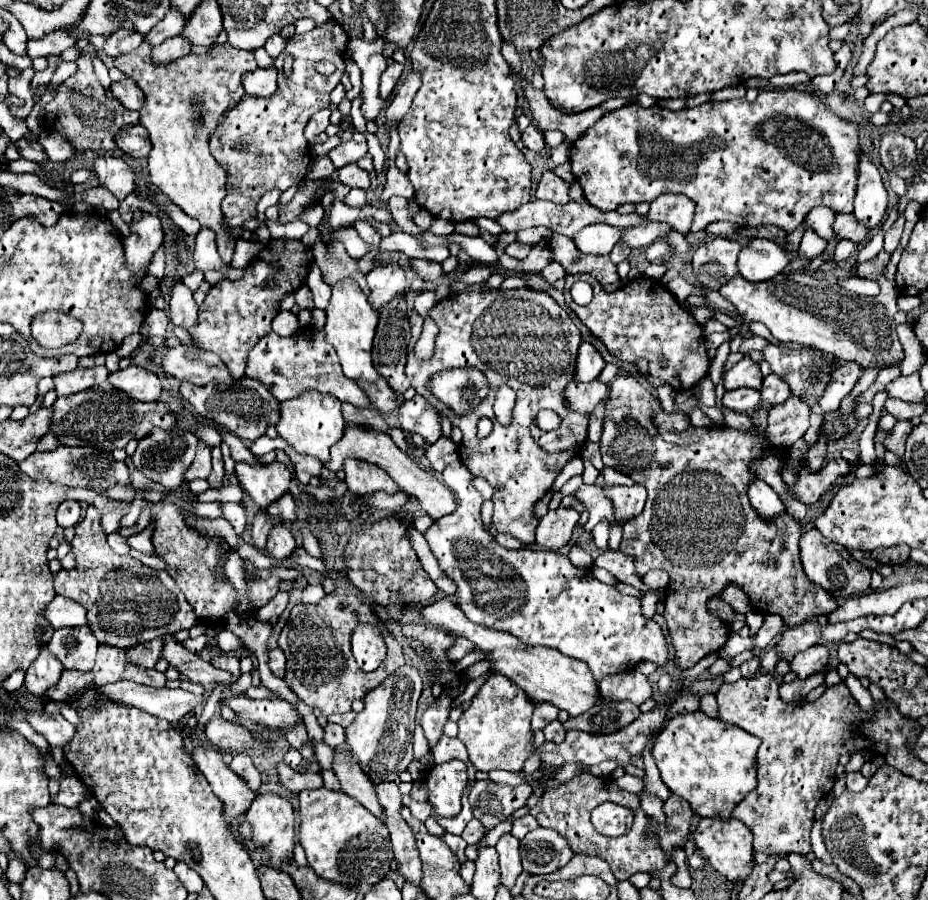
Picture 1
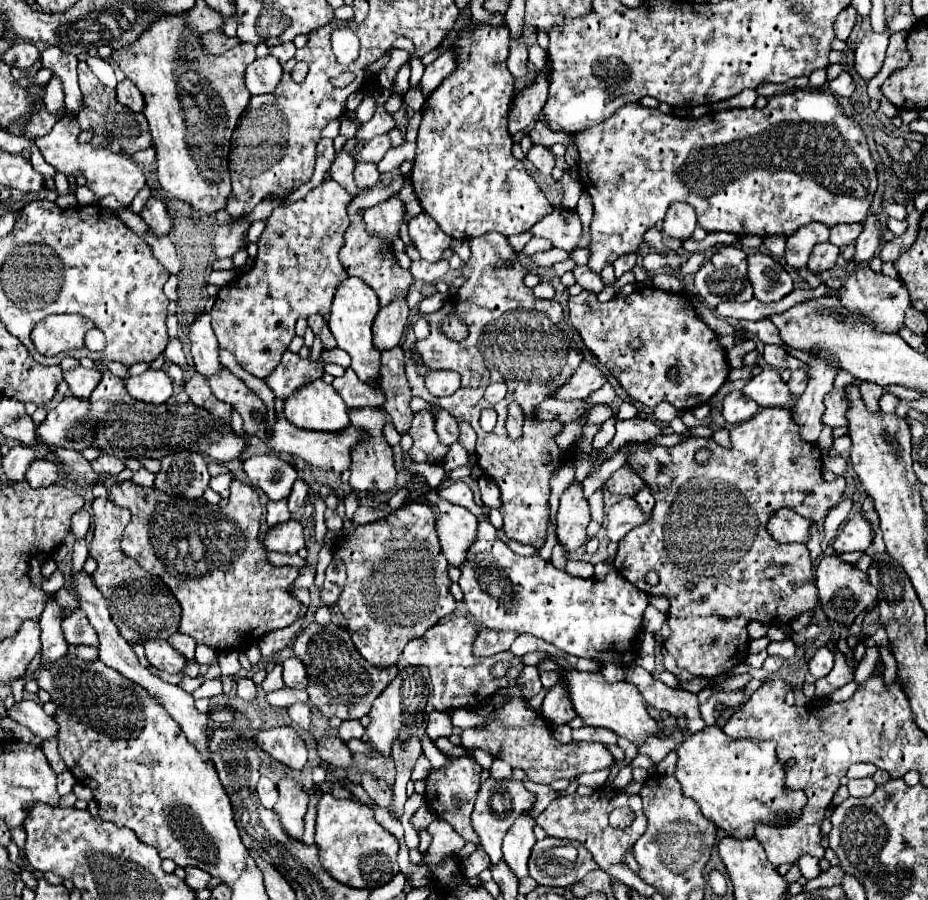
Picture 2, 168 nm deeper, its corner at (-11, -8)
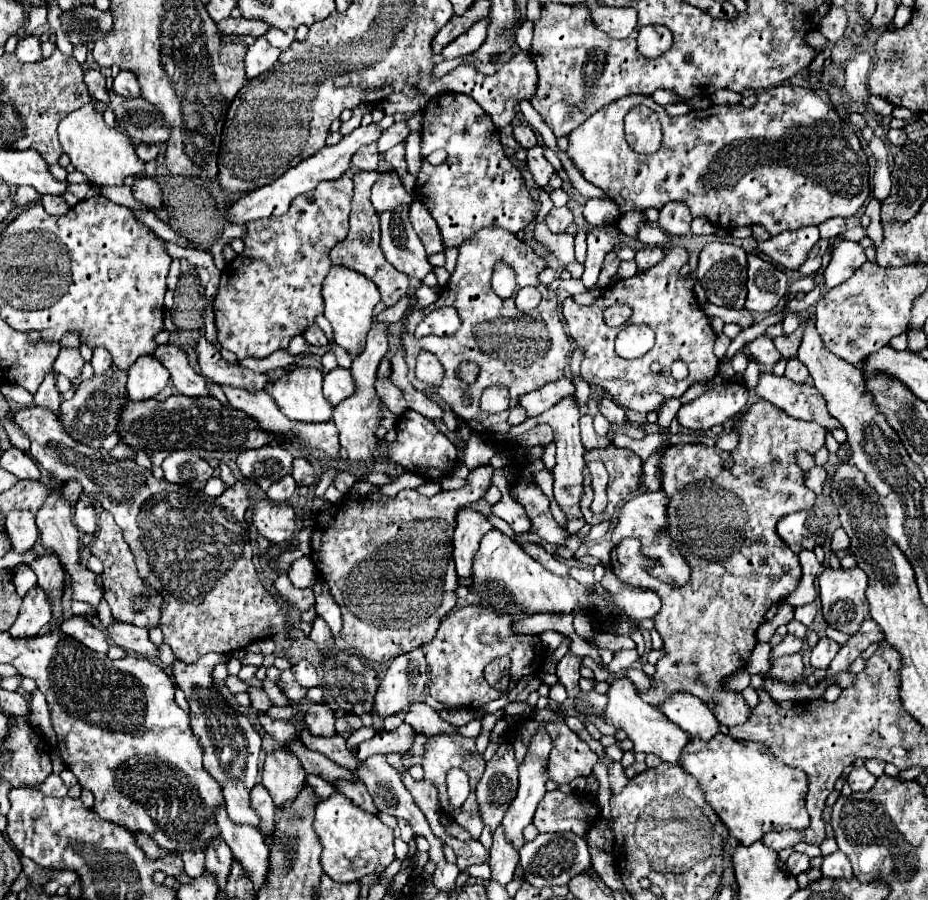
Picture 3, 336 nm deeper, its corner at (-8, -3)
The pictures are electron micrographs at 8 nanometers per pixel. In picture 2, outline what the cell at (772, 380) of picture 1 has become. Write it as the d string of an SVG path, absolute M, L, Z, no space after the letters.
M794 370L792 376L790 376L790 380L788 380L786 384L788 384L788 388L790 388L790 394L792 394L794 398L798 398L798 396L804 394L804 390L806 390L806 382L808 382L806 374L804 374L802 370Z

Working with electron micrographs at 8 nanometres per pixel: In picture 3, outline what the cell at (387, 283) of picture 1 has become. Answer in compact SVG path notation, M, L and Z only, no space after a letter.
M377 323L373 325L373 329L367 335L367 345L363 349L363 353L353 359L351 365L351 377L355 377L355 393L351 397L347 397L347 401L341 401L335 409L333 409L333 421L339 429L339 441L341 447L347 449L349 459L351 461L365 461L367 457L371 457L377 449L377 439L375 439L375 429L381 423L381 401L377 399L375 393L375 377L377 377L377 367L381 363L381 359L385 357L387 349L389 349L389 333L387 333L387 325L385 323Z

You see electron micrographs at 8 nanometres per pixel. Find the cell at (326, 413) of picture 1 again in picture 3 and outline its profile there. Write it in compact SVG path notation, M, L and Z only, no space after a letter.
M299 367L279 381L271 383L271 397L277 403L279 411L291 421L323 423L331 421L333 407L321 393L323 373L311 367Z

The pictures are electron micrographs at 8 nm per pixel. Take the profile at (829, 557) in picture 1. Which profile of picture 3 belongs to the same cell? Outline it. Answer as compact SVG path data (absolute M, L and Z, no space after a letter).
M827 567L821 577L819 577L819 593L821 593L821 601L823 601L823 617L827 621L829 627L847 633L847 635L855 635L863 623L863 619L867 617L867 597L865 597L865 589L867 589L867 575L863 569L855 567L855 569L837 569L833 571L831 567Z

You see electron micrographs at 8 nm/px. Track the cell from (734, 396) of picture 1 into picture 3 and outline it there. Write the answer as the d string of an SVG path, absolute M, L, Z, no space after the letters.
M725 381L707 389L699 399L681 405L677 413L679 425L689 431L705 433L713 425L731 421L737 413L747 409L747 389L737 381Z

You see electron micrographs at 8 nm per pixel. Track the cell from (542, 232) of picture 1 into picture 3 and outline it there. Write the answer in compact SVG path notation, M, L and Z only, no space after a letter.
M679 201L667 203L659 213L659 225L669 235L687 235L691 229L691 213Z

